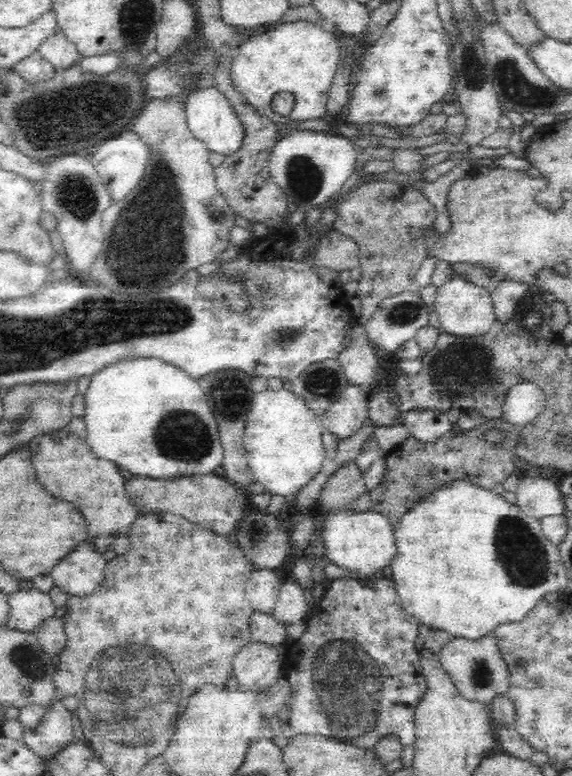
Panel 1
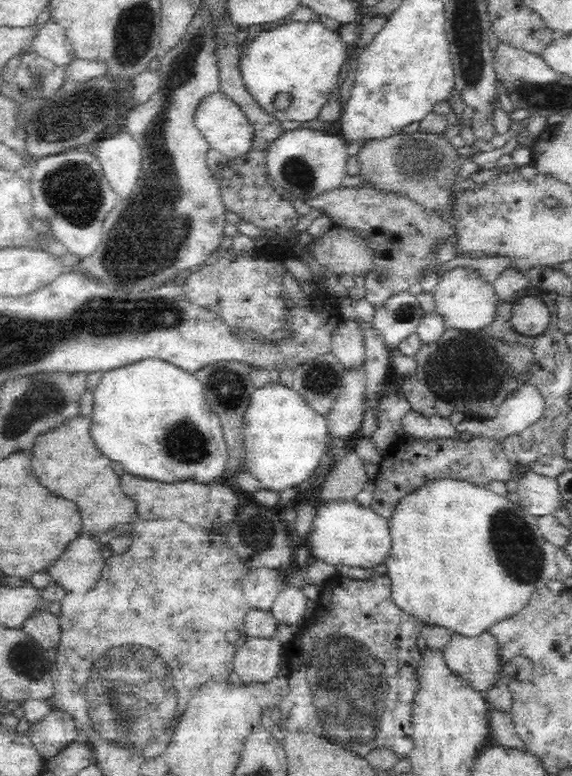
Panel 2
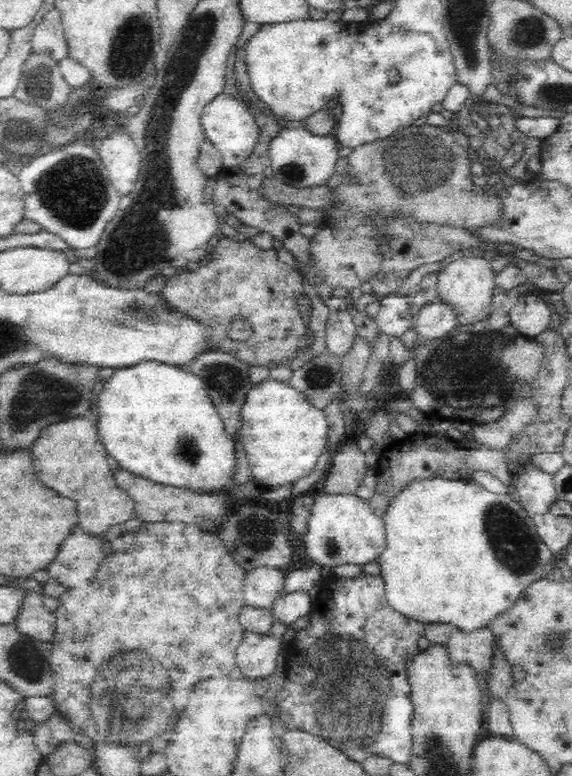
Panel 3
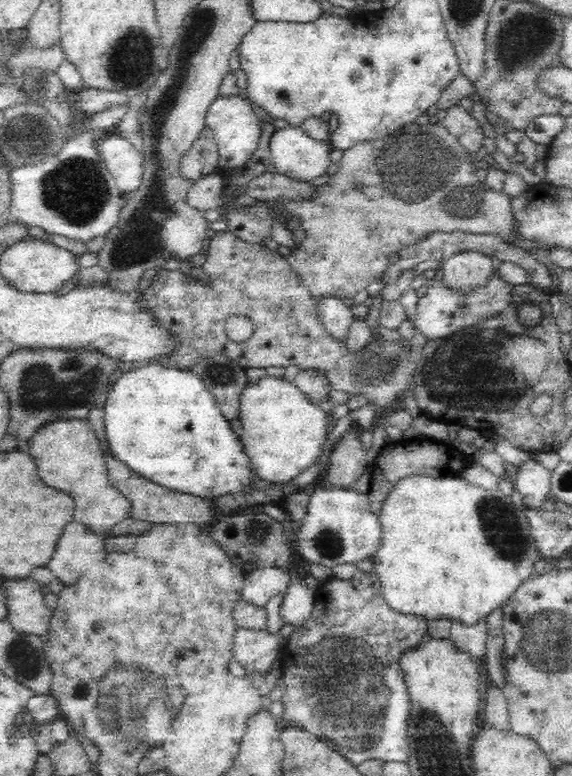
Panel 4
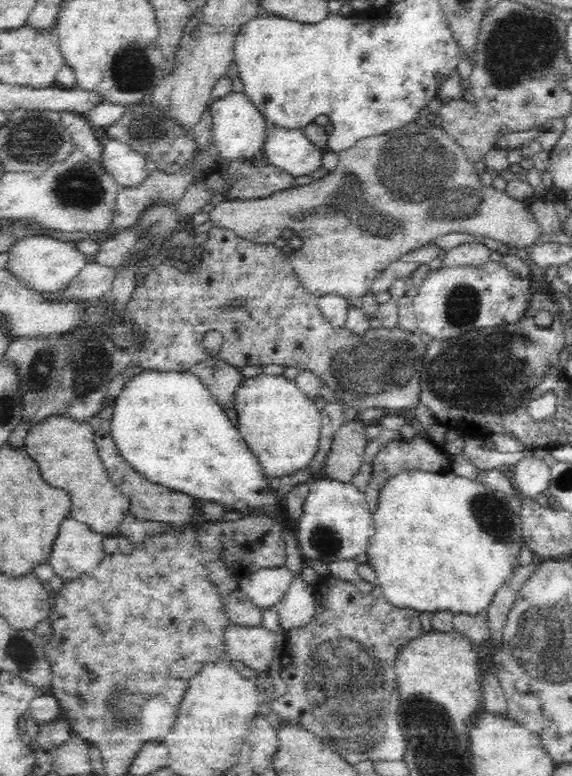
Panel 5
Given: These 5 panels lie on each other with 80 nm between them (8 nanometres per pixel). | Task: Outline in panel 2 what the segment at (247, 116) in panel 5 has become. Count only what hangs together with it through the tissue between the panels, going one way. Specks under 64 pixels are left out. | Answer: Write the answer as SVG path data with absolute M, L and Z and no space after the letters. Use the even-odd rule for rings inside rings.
M218 89L200 96L200 101L192 114L192 123L202 139L208 142L210 150L216 150L228 158L247 152L251 144L251 129L248 120L240 108L236 107L236 104Z

